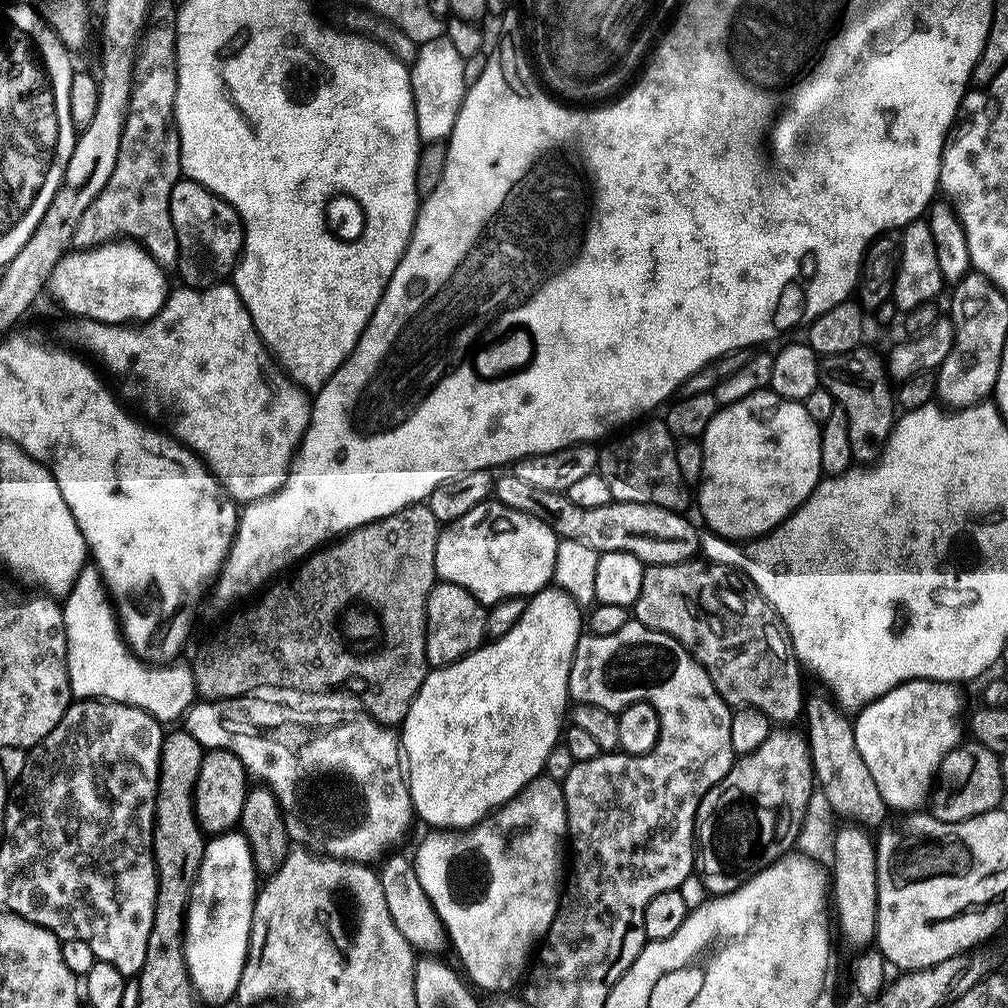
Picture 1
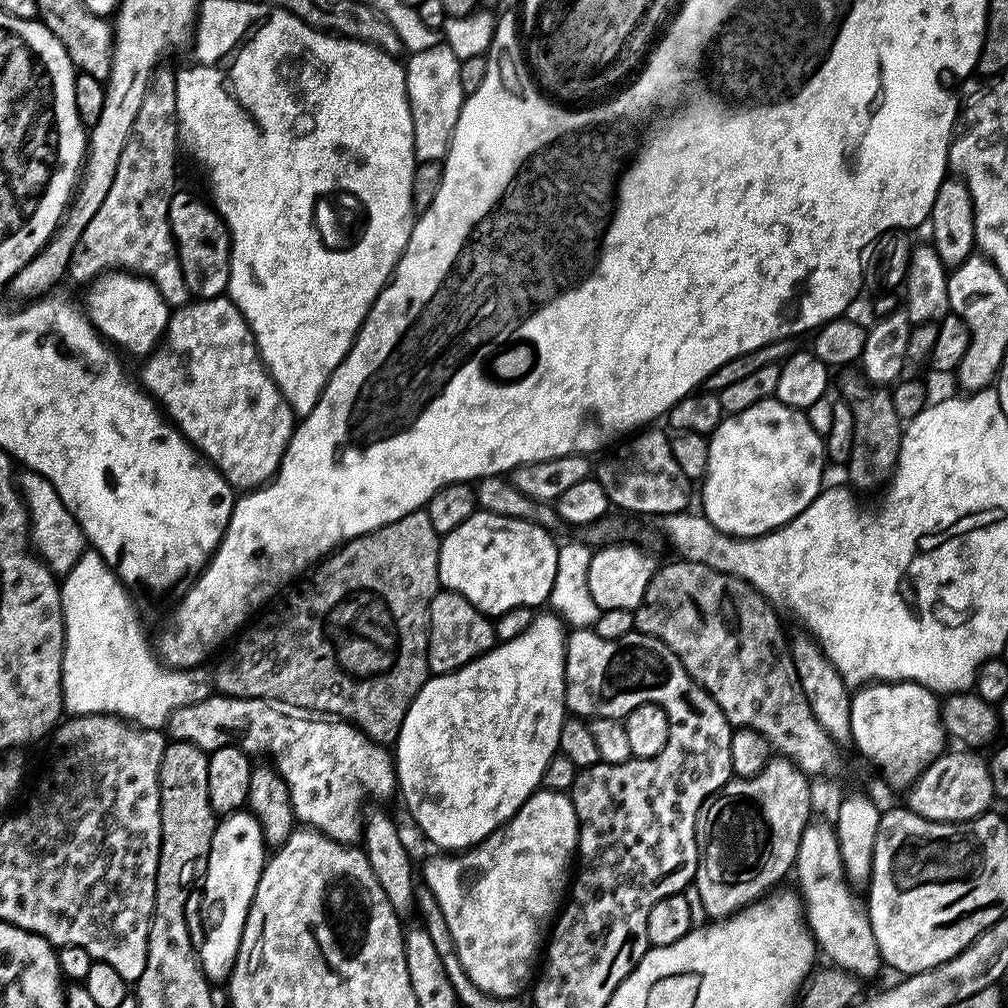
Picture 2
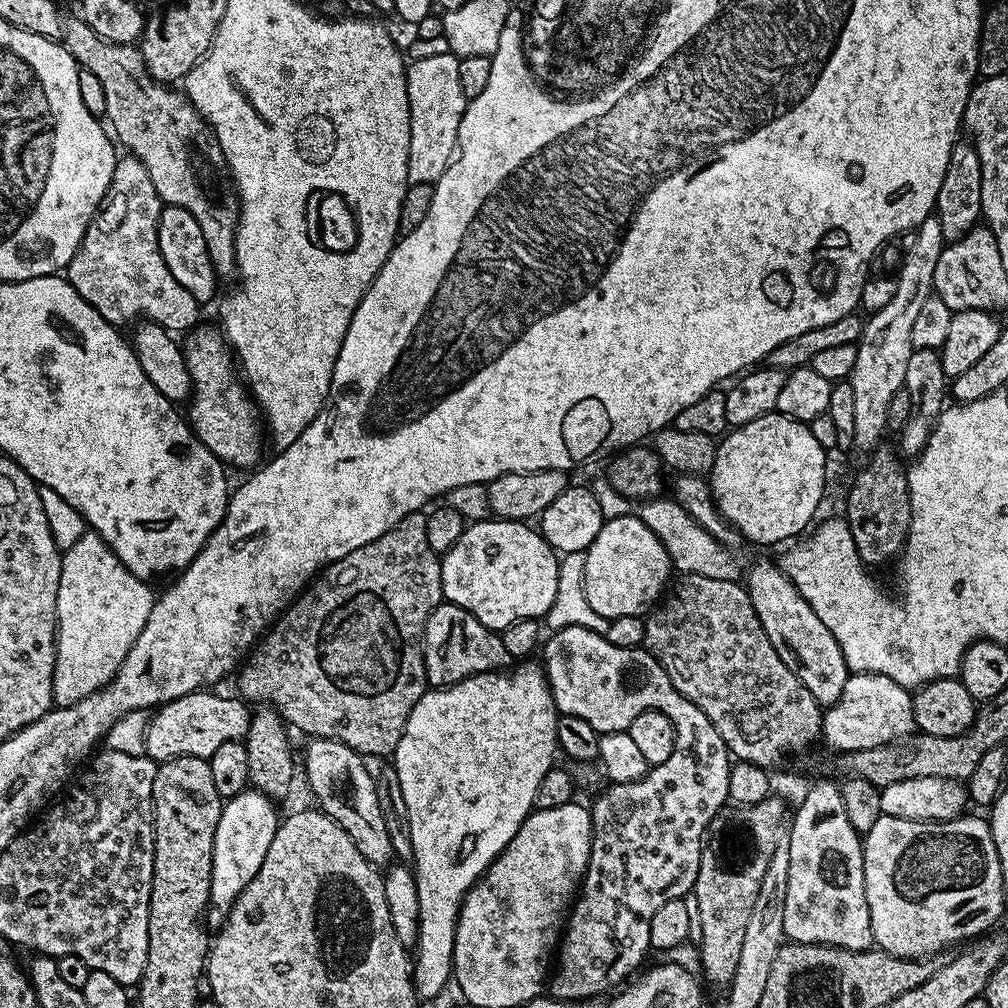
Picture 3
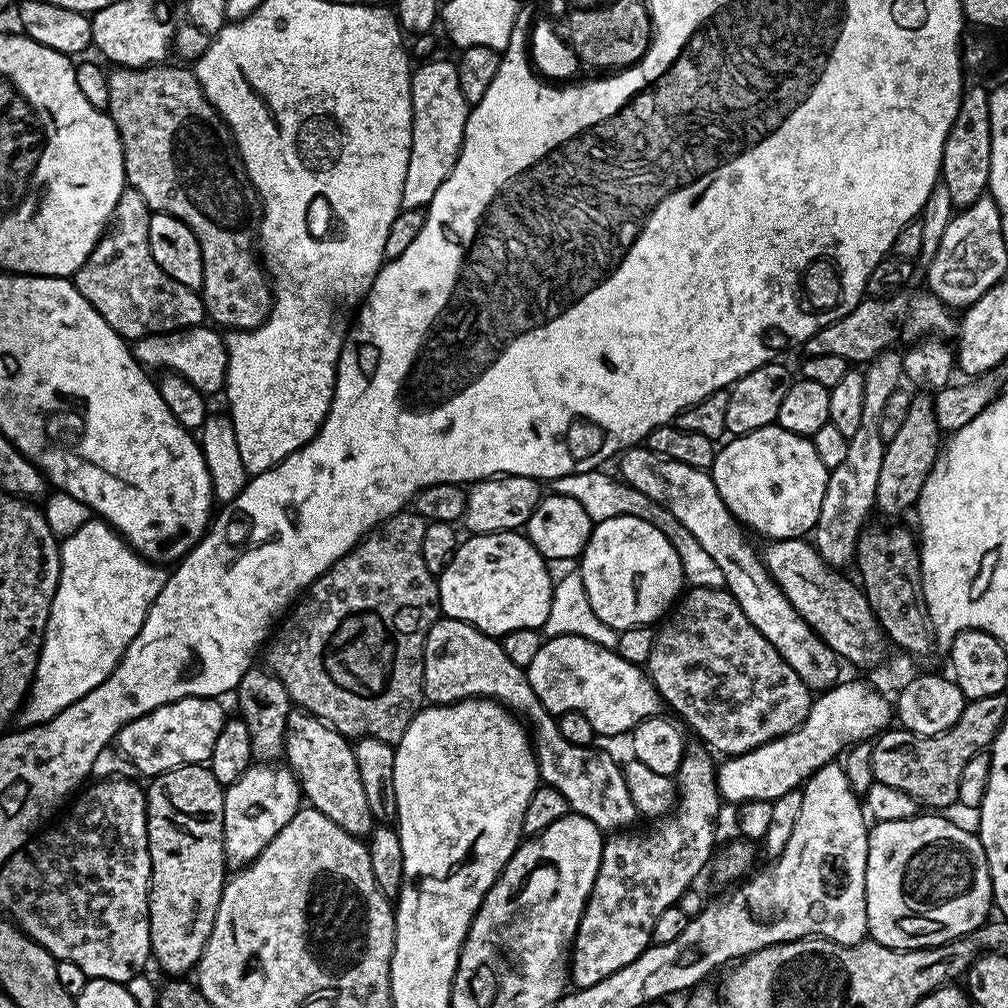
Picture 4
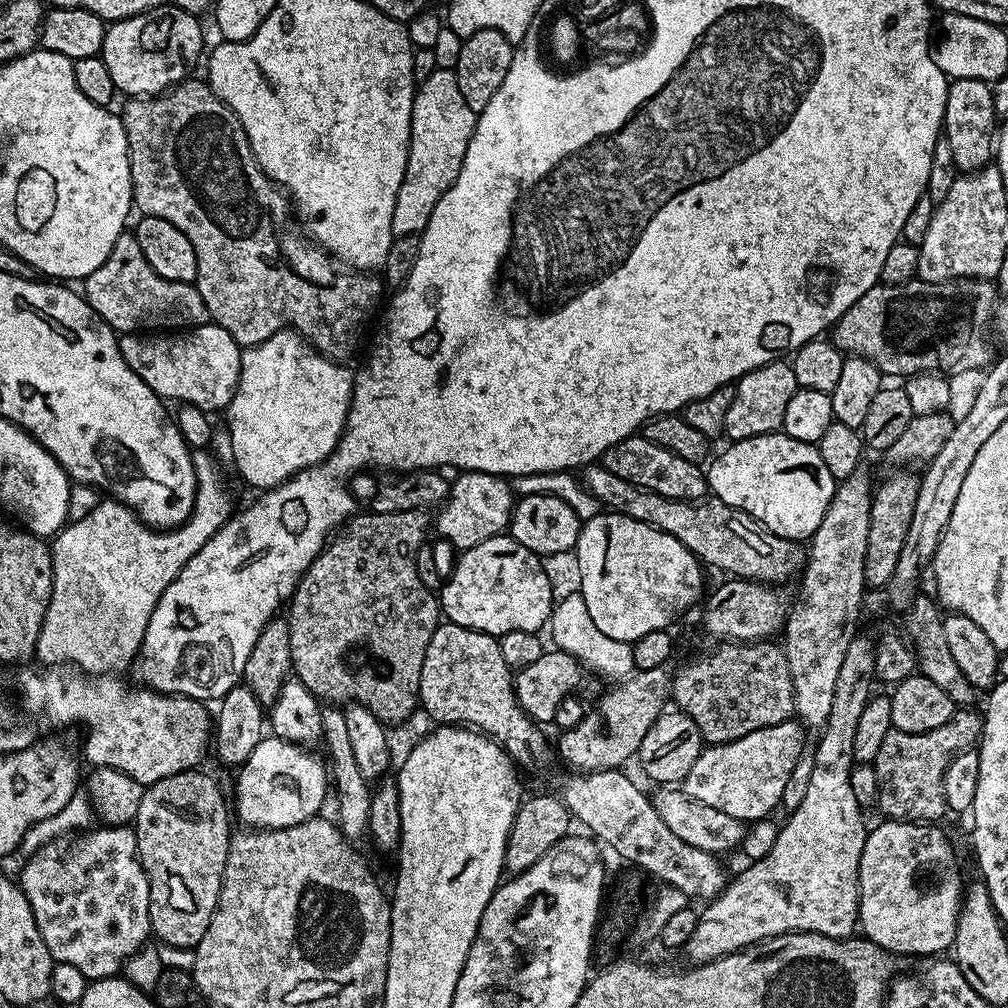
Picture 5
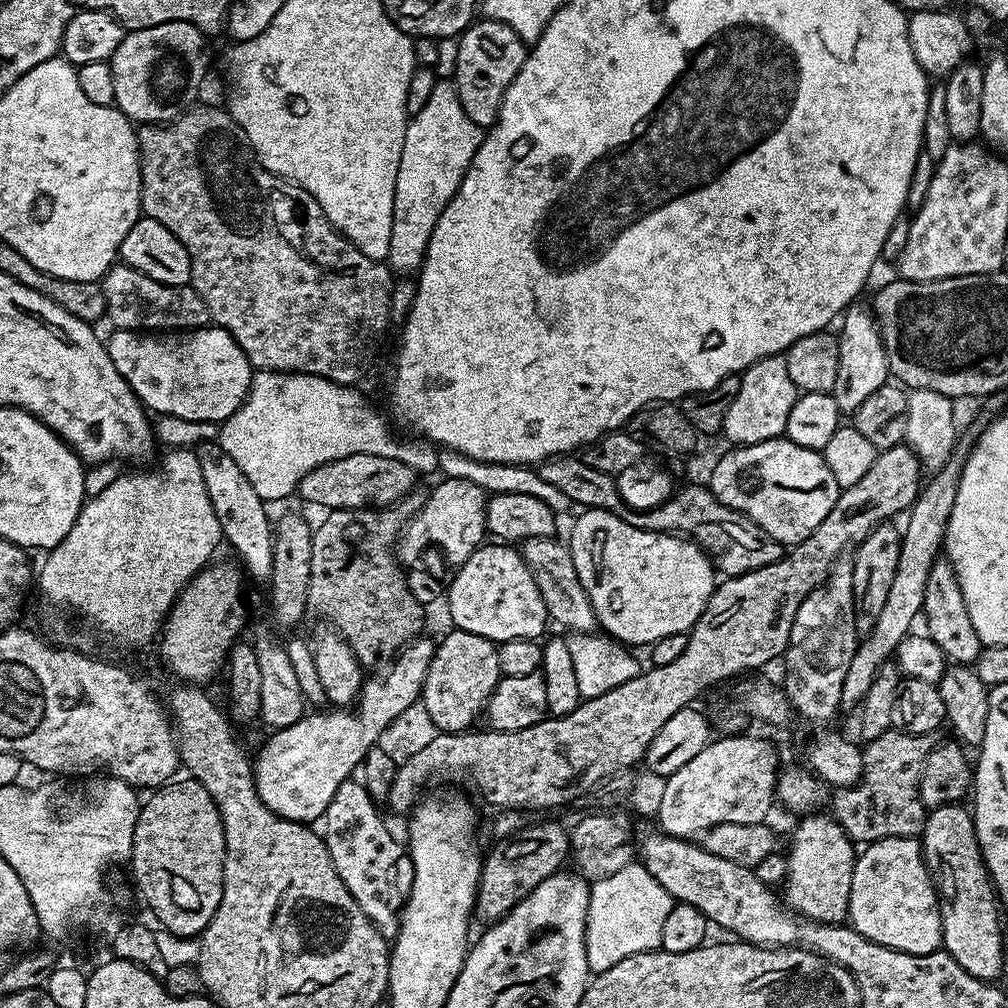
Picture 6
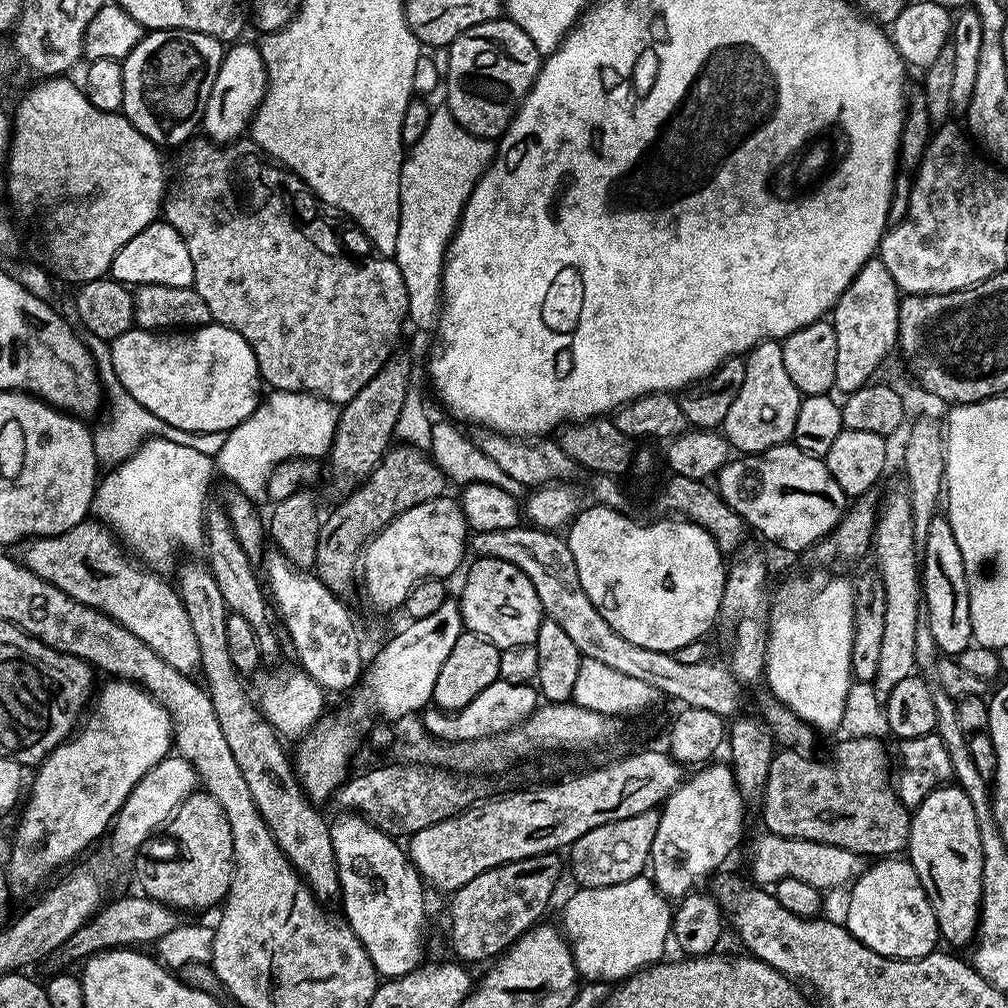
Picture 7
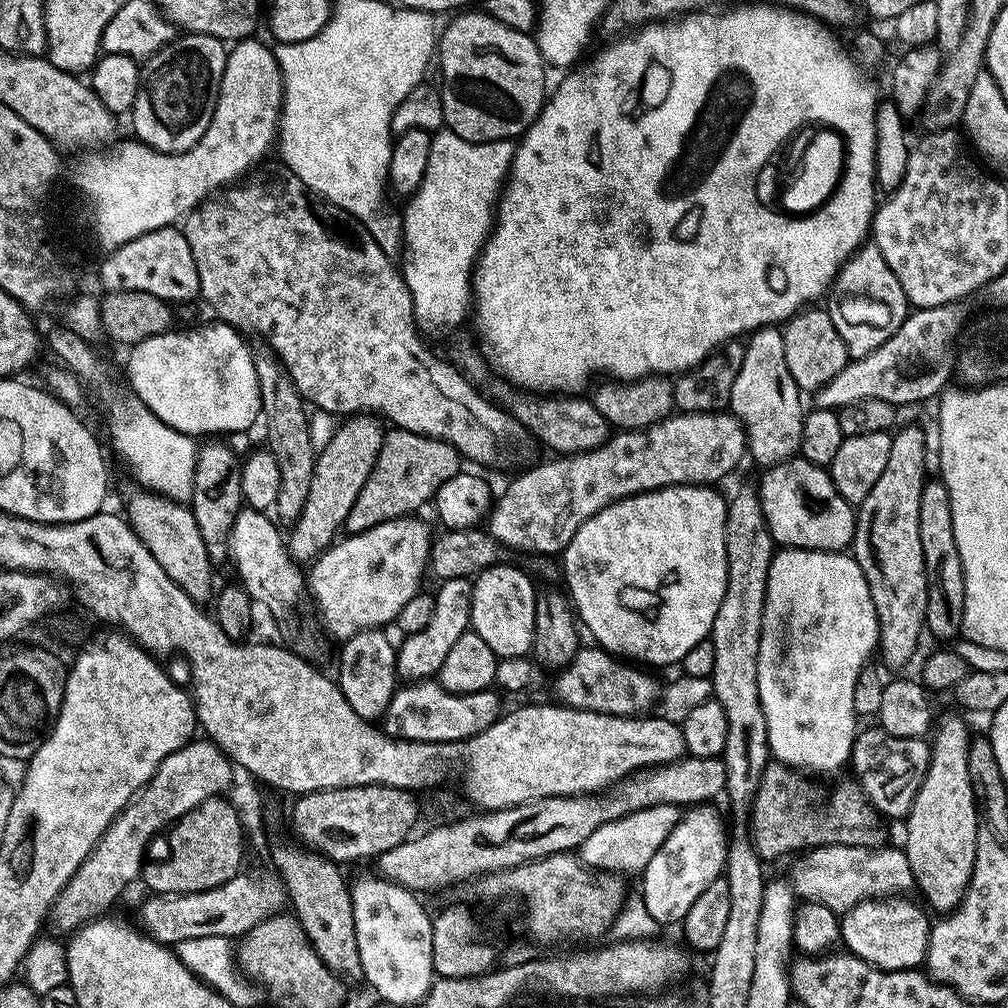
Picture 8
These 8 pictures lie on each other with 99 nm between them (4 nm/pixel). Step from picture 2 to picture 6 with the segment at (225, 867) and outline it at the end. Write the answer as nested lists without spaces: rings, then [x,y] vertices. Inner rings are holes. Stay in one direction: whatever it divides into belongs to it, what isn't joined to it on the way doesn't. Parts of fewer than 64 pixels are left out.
[[[413,639],[411,644],[387,665],[389,668],[385,670],[384,676],[369,675],[365,679],[354,705],[354,715],[350,710],[332,710],[329,716],[306,714],[294,726],[278,728],[271,733],[272,737],[269,738],[266,748],[254,758],[256,793],[271,812],[293,822],[319,821],[323,817],[324,811],[330,806],[330,798],[334,798],[338,786],[342,786],[342,782],[353,775],[352,771],[356,772],[361,767],[367,752],[377,745],[382,730],[386,730],[392,720],[398,718],[412,703],[421,699],[424,679],[436,653],[436,644],[424,639]]]

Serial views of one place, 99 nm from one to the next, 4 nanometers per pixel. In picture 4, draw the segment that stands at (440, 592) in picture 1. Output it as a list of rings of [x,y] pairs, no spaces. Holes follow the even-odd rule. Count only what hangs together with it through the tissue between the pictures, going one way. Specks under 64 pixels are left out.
[[[447,618],[437,620],[430,626],[424,643],[425,701],[429,705],[457,704],[459,700],[479,700],[481,698],[499,700],[509,712],[527,721],[530,725],[530,739],[536,754],[536,765],[540,771],[541,781],[547,787],[558,790],[558,794],[566,798],[569,809],[575,815],[590,818],[590,822],[594,822],[594,826],[598,826],[605,834],[633,827],[631,824],[638,820],[638,813],[630,798],[630,790],[626,790],[626,778],[622,764],[610,758],[609,754],[602,749],[595,746],[574,746],[574,742],[566,742],[566,738],[562,738],[562,730],[557,717],[550,715],[542,706],[542,702],[538,702],[528,681],[527,671],[519,668],[514,662],[510,662],[510,658],[506,658],[506,650],[497,637],[488,636],[482,630],[461,620]]]

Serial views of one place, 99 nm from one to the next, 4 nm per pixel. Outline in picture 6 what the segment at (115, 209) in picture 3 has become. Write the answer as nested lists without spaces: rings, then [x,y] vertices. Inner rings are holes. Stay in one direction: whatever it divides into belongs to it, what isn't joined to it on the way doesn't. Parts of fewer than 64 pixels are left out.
[[[117,262],[104,273],[102,287],[106,298],[107,319],[116,330],[191,330],[209,327],[206,302],[191,286],[163,284],[130,265]]]

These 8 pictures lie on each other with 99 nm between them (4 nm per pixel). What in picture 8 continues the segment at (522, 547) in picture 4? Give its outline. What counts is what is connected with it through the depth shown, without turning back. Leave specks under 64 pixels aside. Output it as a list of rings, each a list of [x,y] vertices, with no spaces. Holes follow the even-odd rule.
[[[501,562],[491,564],[472,580],[471,631],[483,638],[497,658],[528,656],[534,642],[534,610],[538,588],[520,568]]]

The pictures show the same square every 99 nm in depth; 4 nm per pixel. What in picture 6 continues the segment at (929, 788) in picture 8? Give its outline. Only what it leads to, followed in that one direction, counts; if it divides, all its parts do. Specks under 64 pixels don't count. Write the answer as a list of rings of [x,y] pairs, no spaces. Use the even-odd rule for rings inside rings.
[[[947,804],[941,808],[931,809],[924,821],[922,833],[922,847],[924,850],[924,864],[932,873],[932,882],[936,885],[936,895],[940,897],[943,908],[942,918],[943,951],[979,980],[989,982],[999,981],[1004,972],[1004,936],[1000,933],[1000,912],[998,897],[992,887],[992,878],[988,868],[984,865],[984,855],[980,853],[980,843],[976,837],[976,821],[972,819],[971,811],[960,804]]]

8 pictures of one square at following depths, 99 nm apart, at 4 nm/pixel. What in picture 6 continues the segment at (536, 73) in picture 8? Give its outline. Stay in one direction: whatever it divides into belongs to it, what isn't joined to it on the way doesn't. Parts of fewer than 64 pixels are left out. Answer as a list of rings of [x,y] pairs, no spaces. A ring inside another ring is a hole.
[[[480,18],[473,22],[459,37],[458,43],[460,45],[456,48],[456,76],[454,75],[458,98],[462,102],[462,110],[466,110],[466,118],[470,118],[470,122],[474,122],[481,130],[487,130],[495,124],[498,118],[502,98],[506,94],[510,82],[514,82],[518,70],[522,70],[526,43],[511,26],[487,18]]]

